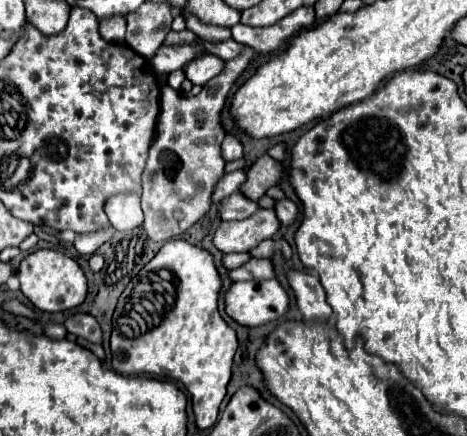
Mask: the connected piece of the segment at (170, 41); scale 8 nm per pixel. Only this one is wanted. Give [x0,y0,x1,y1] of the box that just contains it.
[166,30,198,46]

